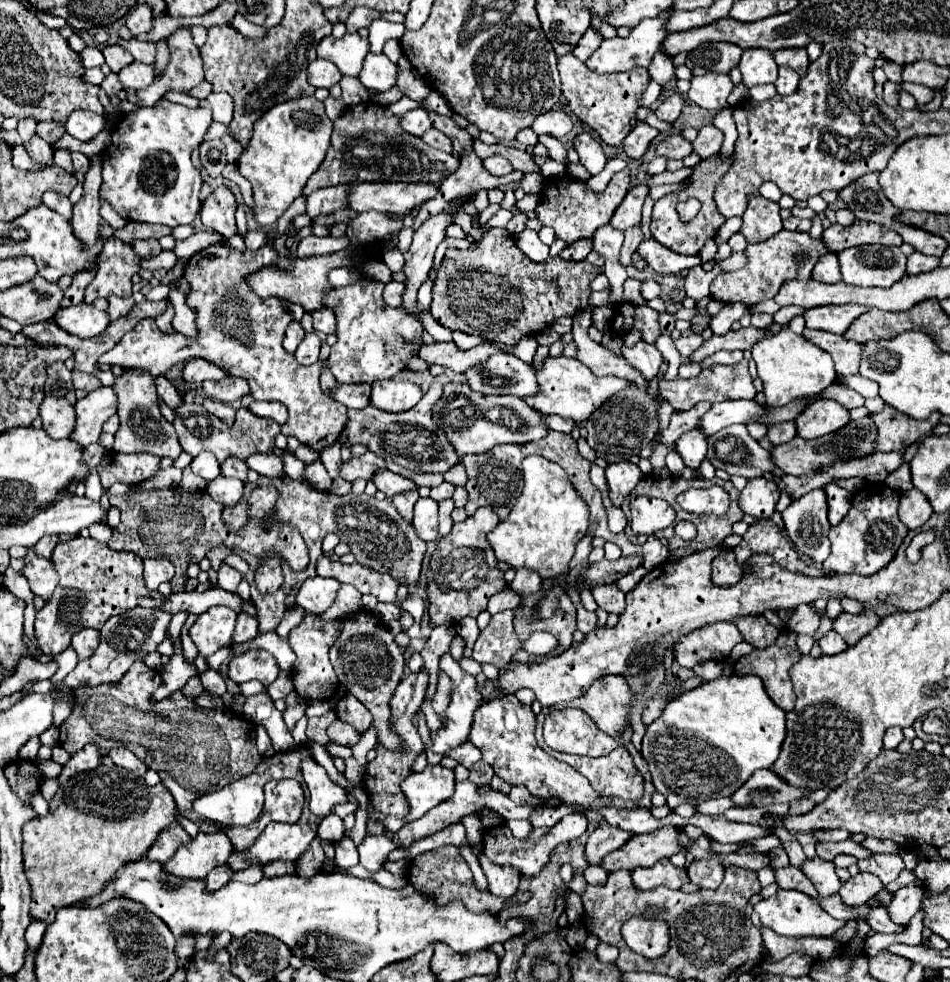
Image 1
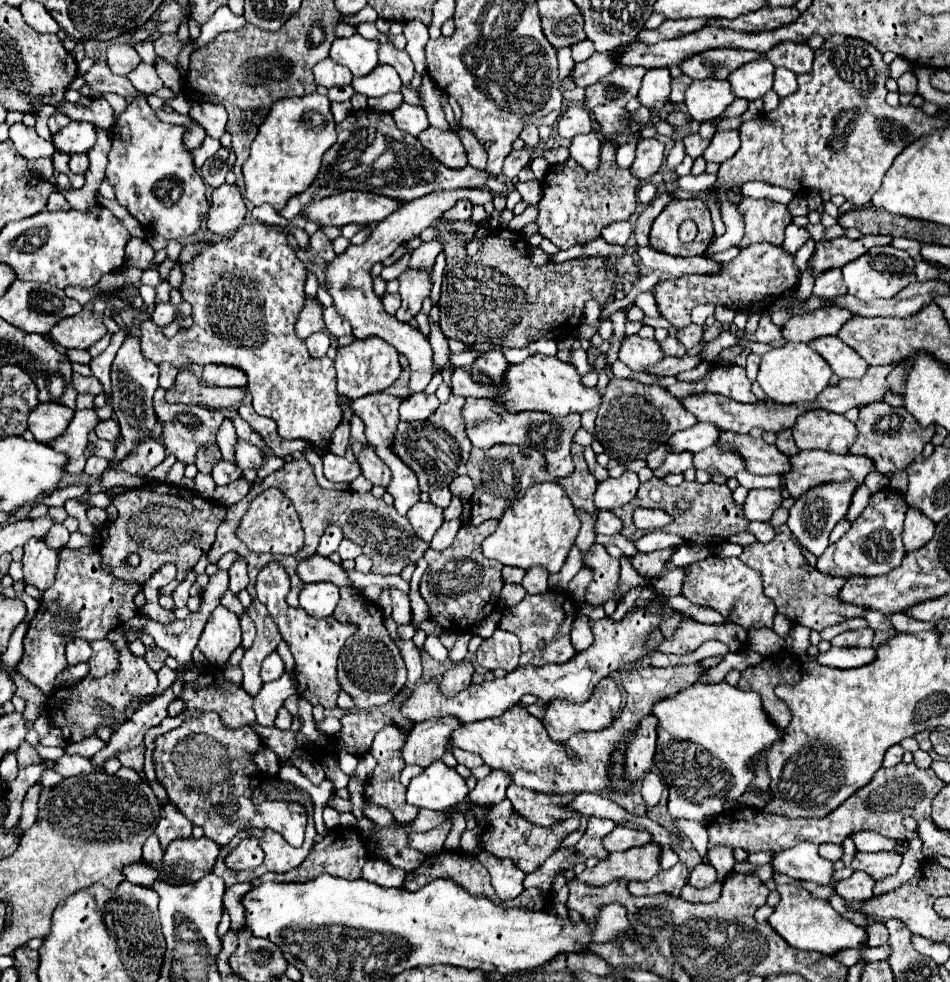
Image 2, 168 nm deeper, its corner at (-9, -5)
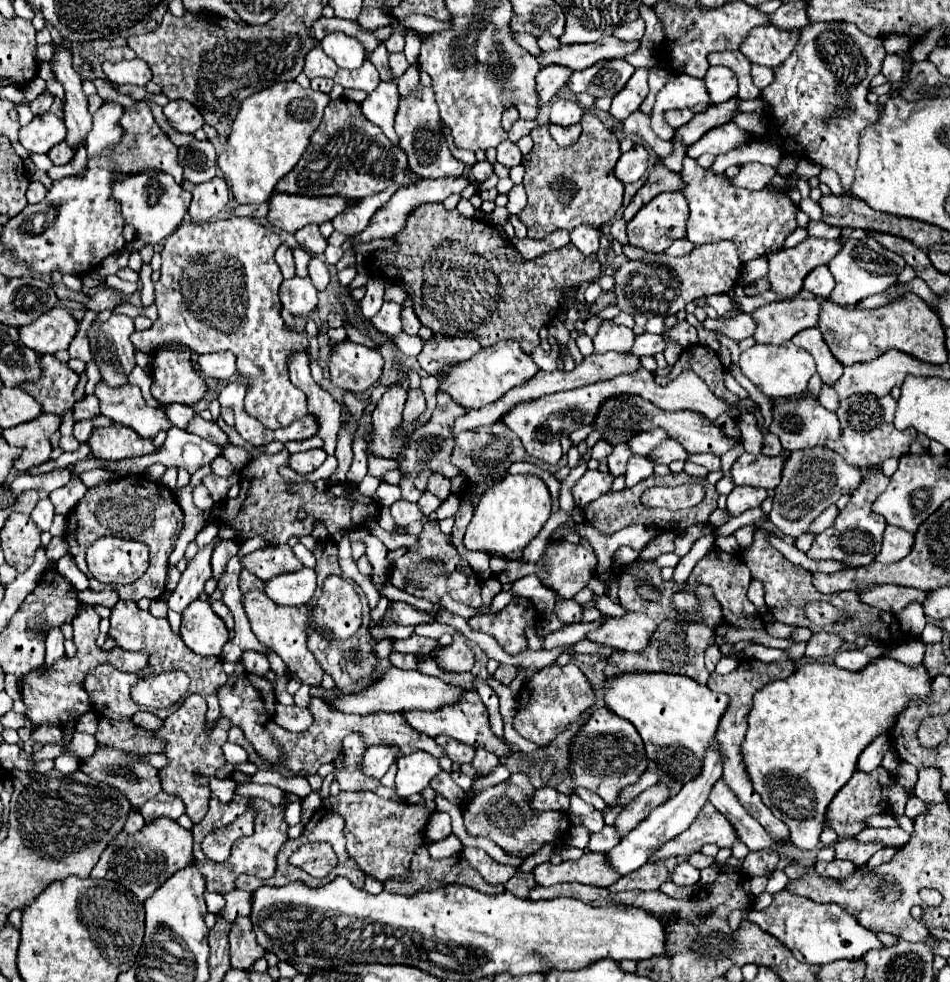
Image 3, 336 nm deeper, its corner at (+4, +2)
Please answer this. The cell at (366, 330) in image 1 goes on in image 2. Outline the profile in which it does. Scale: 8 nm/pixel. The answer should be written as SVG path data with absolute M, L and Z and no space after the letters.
M379 338L355 340L353 344L339 348L333 362L335 362L335 370L337 370L337 392L351 400L367 396L367 394L383 392L401 374L399 354L395 352L395 348L391 348L387 342L383 342Z

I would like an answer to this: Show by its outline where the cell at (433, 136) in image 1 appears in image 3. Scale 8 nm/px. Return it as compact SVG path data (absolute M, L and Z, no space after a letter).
M422 87L414 97L400 99L400 109L396 115L396 133L400 137L402 149L408 153L410 169L418 173L424 179L436 179L436 177L460 177L464 171L464 163L452 157L446 139L440 129L440 115L438 105L434 99L434 91L428 87Z

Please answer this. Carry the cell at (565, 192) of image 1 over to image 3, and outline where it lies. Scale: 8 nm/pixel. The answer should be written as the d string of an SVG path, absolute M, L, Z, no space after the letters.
M586 113L580 125L582 135L568 149L554 143L546 125L536 127L530 133L534 149L522 159L522 165L526 167L524 187L528 193L528 205L518 213L518 217L528 227L528 237L534 241L556 229L572 231L580 223L600 227L612 221L622 207L624 183L614 175L614 165L620 157L616 135L592 113Z

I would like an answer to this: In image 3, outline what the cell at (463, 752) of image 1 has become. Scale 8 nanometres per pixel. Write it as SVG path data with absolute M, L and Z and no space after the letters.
M436 737L434 739L444 751L446 751L446 755L454 761L454 763L458 763L458 765L462 765L462 763L470 763L472 759L474 759L474 747L472 745L466 745L466 743L460 743L460 741L452 741L452 739L448 739L448 737Z

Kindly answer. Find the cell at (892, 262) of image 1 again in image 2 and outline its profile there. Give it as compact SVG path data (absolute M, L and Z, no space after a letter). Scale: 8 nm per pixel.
M877 246L853 260L851 264L845 264L841 268L843 280L849 288L851 296L857 296L861 300L875 300L875 298L891 298L897 292L901 292L905 286L915 282L915 260L893 246Z

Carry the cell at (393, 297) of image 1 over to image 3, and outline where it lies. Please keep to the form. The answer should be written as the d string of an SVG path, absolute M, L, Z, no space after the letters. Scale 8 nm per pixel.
M378 277L368 279L366 289L368 291L366 291L364 299L360 301L360 313L370 319L370 317L374 317L378 313L378 309L384 303L384 285L382 285L382 279L378 279Z

